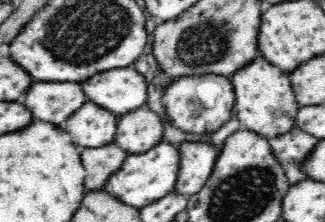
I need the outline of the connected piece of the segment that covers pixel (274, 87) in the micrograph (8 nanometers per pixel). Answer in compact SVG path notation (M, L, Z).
M259 55L252 64L233 74L231 83L235 89L236 116L242 124L242 128L272 139L296 127L295 118L297 118L297 112L301 106L295 97L289 73L285 73L281 68L270 64Z

